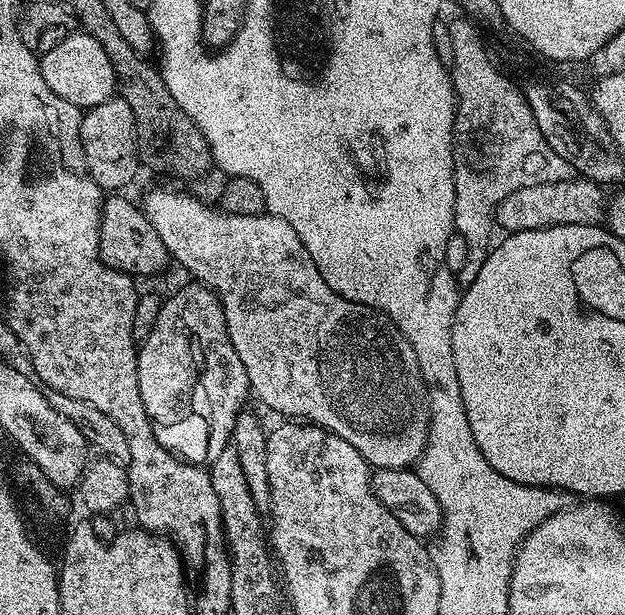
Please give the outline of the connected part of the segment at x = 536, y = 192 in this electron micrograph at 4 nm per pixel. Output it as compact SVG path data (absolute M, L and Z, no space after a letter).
M576 177L565 181L549 181L541 185L529 185L525 189L517 189L517 193L511 193L509 197L501 200L493 212L496 224L504 227L504 232L514 233L516 231L532 231L533 229L545 229L557 225L599 225L604 222L605 208L609 202L608 196L603 196L604 188L591 179Z

